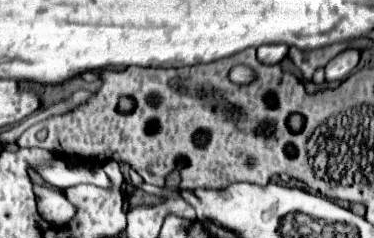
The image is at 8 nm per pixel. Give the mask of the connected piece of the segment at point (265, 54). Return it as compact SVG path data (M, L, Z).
M262 45L258 47L258 61L266 65L276 65L284 57L288 57L288 47L286 45Z

